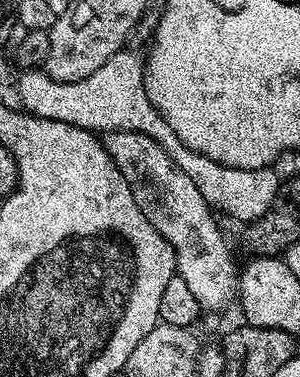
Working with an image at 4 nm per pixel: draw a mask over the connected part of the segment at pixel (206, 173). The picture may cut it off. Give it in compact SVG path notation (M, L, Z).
M121 51L114 54L106 63L102 63L102 67L98 67L98 71L94 71L94 75L90 75L81 81L55 81L45 72L37 72L35 74L35 76L37 75L37 99L44 105L64 105L62 120L74 127L82 127L93 131L101 131L100 129L102 129L101 132L106 135L118 132L150 135L163 147L166 155L170 155L170 159L174 159L176 166L182 171L186 171L186 175L190 175L190 179L194 179L194 183L202 191L206 203L212 206L213 210L220 211L222 209L230 216L237 217L241 223L257 221L262 215L266 215L266 211L274 203L274 199L280 191L281 174L276 174L275 168L272 167L266 169L226 167L214 163L214 159L206 159L206 155L198 155L198 151L190 151L190 147L186 147L186 143L182 143L182 139L178 139L178 135L174 135L174 131L170 131L170 125L166 123L166 119L162 119L162 115L154 107L154 103L150 103L150 99L146 95L146 87L144 86L145 58L141 54L139 57L136 53L128 52Z

